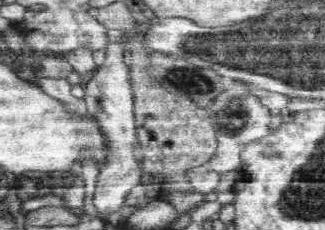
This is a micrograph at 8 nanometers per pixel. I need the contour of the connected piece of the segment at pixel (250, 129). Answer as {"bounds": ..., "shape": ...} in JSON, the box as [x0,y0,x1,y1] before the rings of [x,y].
{"bounds":[209,81,272,174],"shape":[[[231,81],[209,108],[210,122],[217,136],[217,151],[209,161],[211,171],[221,174],[240,170],[242,165],[240,155],[245,145],[269,135],[272,131],[269,128],[271,110],[261,103],[259,96],[251,92],[252,88],[253,85],[243,81]]]}

